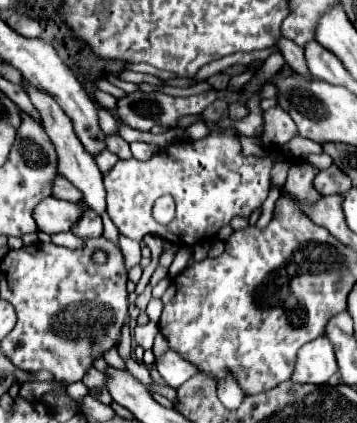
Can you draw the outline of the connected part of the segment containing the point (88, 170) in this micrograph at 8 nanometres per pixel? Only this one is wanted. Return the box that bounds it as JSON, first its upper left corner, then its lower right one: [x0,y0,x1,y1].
[25,86,107,214]

